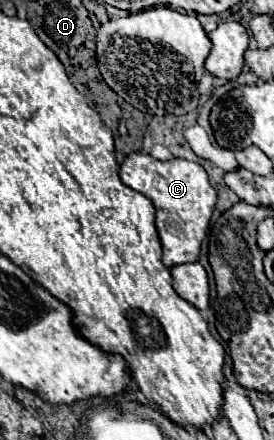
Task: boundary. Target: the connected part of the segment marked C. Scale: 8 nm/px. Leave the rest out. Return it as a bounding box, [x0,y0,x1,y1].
[119,152,217,268]

